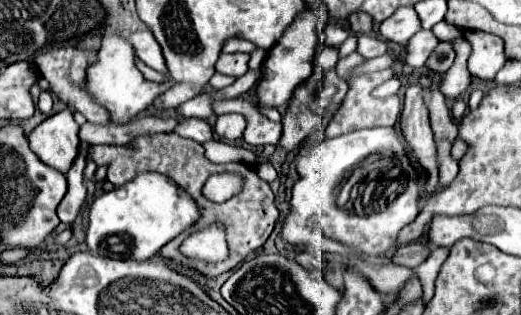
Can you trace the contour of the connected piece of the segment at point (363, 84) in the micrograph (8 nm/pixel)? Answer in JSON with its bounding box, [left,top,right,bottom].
[326,69,400,137]

